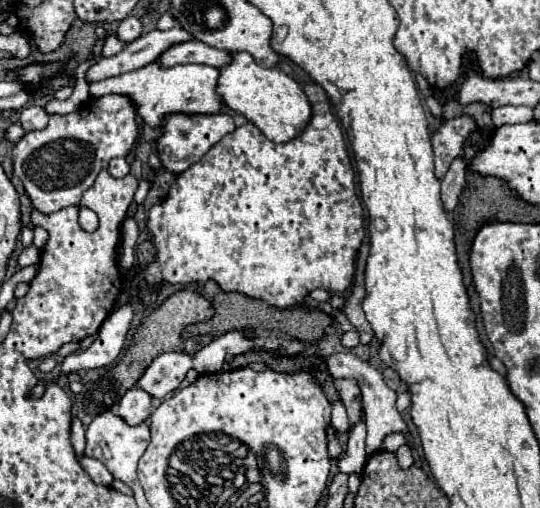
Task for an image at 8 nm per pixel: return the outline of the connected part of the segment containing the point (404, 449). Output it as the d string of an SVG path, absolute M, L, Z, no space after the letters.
M401 445L401 447L397 449L395 455L397 455L397 461L399 461L401 469L409 469L409 467L413 465L413 455L411 455L409 445Z

